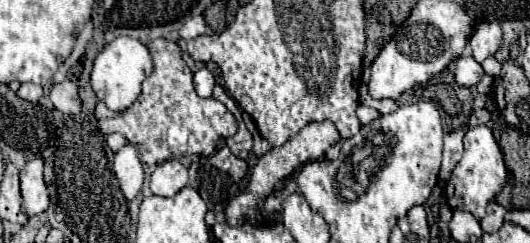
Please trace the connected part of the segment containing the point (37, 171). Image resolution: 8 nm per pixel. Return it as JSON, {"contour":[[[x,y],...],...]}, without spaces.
{"contour":[[[36,157],[34,161],[26,163],[24,169],[20,171],[24,211],[28,211],[30,217],[44,213],[52,203],[48,187],[42,179],[42,169],[44,169],[44,161],[42,161],[42,157]]]}

